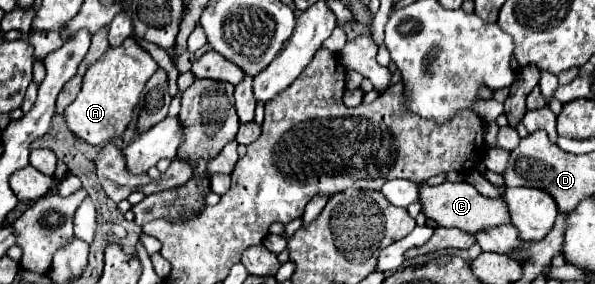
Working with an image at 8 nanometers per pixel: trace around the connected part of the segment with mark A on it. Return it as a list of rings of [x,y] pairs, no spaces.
[[[128,37],[118,49],[108,49],[84,75],[84,85],[78,97],[64,109],[68,129],[90,145],[106,145],[120,137],[132,121],[134,107],[140,99],[146,81],[154,75],[158,63]]]

